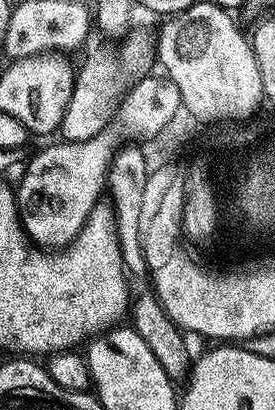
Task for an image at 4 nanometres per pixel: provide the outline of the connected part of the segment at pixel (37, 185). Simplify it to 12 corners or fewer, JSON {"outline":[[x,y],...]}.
{"outline":[[107,134],[34,153],[17,184],[23,230],[66,248],[104,195]]}

